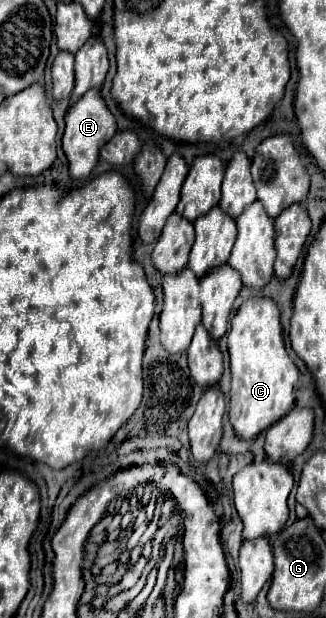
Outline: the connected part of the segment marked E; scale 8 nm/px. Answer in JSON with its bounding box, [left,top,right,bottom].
[62,89,116,179]

